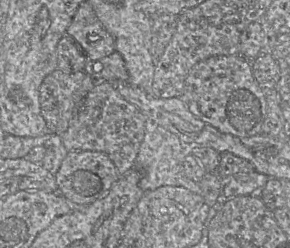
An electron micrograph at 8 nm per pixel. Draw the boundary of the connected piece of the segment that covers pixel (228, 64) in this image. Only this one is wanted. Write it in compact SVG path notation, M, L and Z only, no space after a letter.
M214 55L189 71L180 97L190 112L222 133L251 137L262 133L266 117L266 92L253 76L251 61L242 55Z

